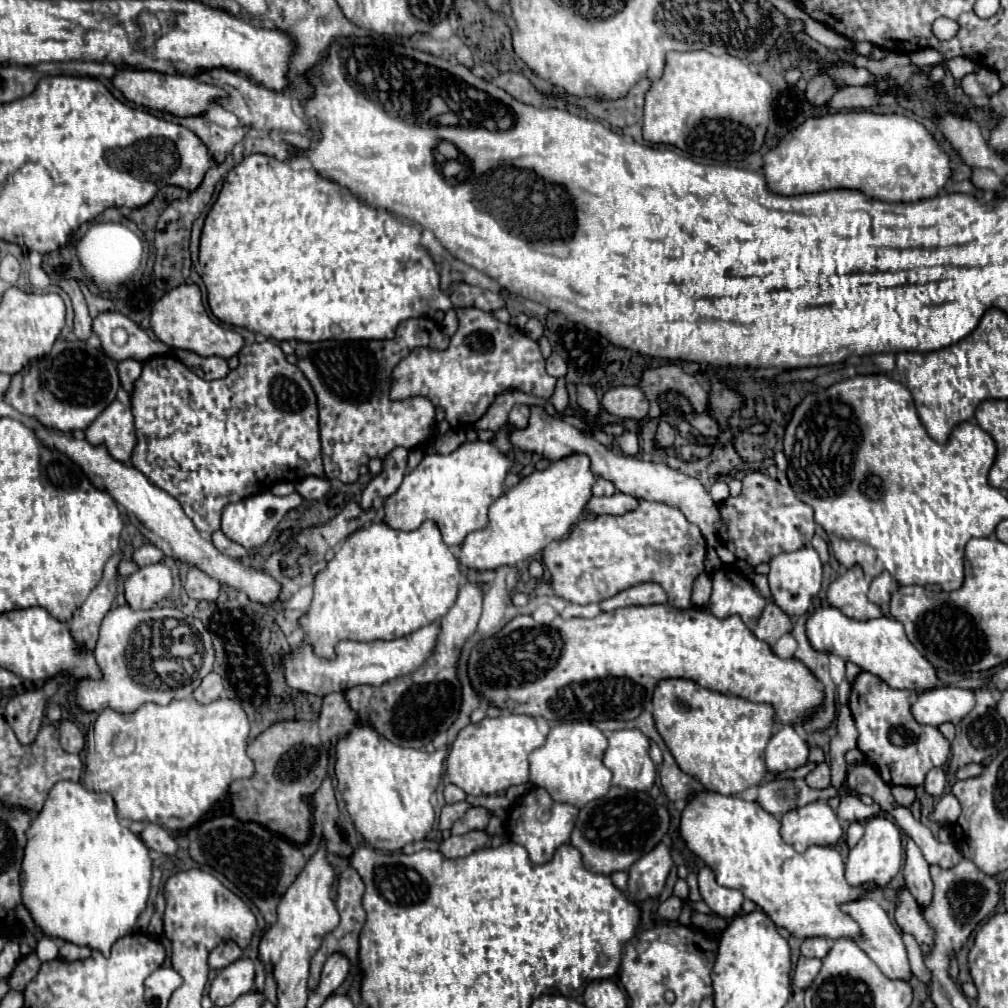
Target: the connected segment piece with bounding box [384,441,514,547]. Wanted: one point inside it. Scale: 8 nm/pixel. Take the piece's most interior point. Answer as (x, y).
(455, 491)

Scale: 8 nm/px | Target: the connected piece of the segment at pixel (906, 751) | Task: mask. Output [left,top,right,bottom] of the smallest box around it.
[850,671,950,787]

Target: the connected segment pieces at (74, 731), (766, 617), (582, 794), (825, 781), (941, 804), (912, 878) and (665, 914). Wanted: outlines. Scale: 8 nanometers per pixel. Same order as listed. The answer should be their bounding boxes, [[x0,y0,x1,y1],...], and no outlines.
[[60,721,84,753],[754,603,792,645],[528,723,612,807],[806,763,830,789],[928,793,960,825],[904,839,932,909],[658,895,682,921]]

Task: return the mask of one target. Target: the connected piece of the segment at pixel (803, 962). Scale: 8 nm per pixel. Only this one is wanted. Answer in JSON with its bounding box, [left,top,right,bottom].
[794,957,822,989]

